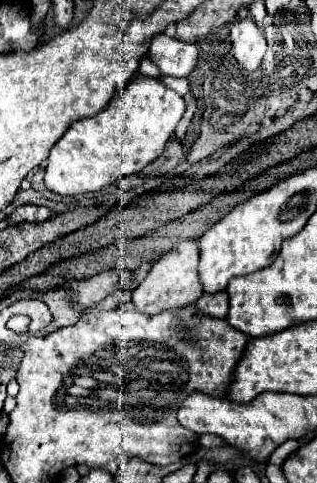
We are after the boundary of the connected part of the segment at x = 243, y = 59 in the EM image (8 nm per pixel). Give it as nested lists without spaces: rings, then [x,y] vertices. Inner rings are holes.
[[[252,17],[234,23],[230,31],[230,39],[232,39],[230,53],[238,61],[238,65],[262,63],[262,57],[266,53],[266,39],[264,39],[264,31],[252,21]]]

